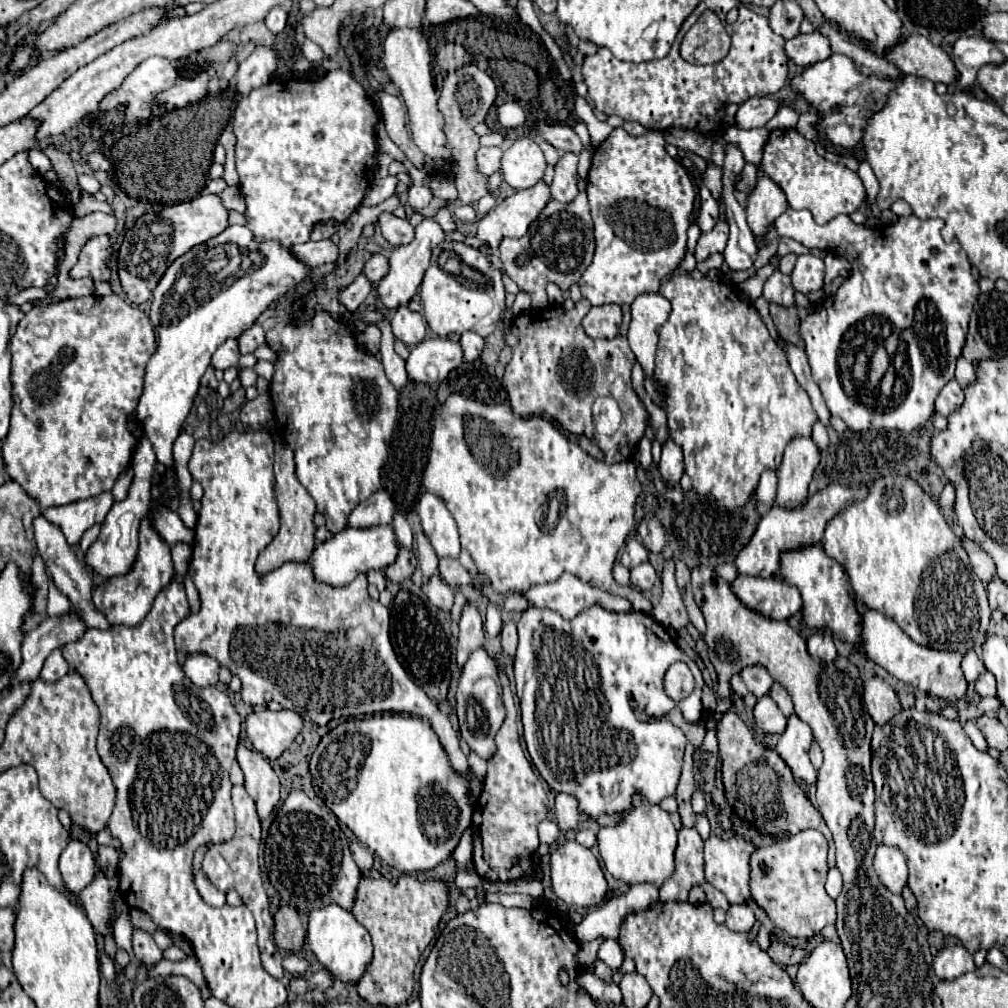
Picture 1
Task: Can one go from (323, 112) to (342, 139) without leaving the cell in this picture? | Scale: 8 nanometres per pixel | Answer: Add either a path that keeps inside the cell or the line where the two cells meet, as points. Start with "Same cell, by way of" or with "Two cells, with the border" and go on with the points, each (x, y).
Same cell, by way of (331, 124)

